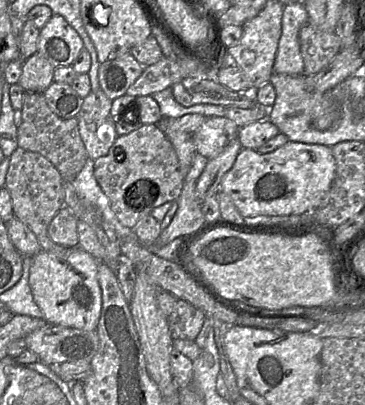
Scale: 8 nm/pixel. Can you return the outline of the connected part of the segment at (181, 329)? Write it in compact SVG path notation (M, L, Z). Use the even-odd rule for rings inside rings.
M177 300L168 317L173 339L195 341L206 319L205 313L184 300Z

